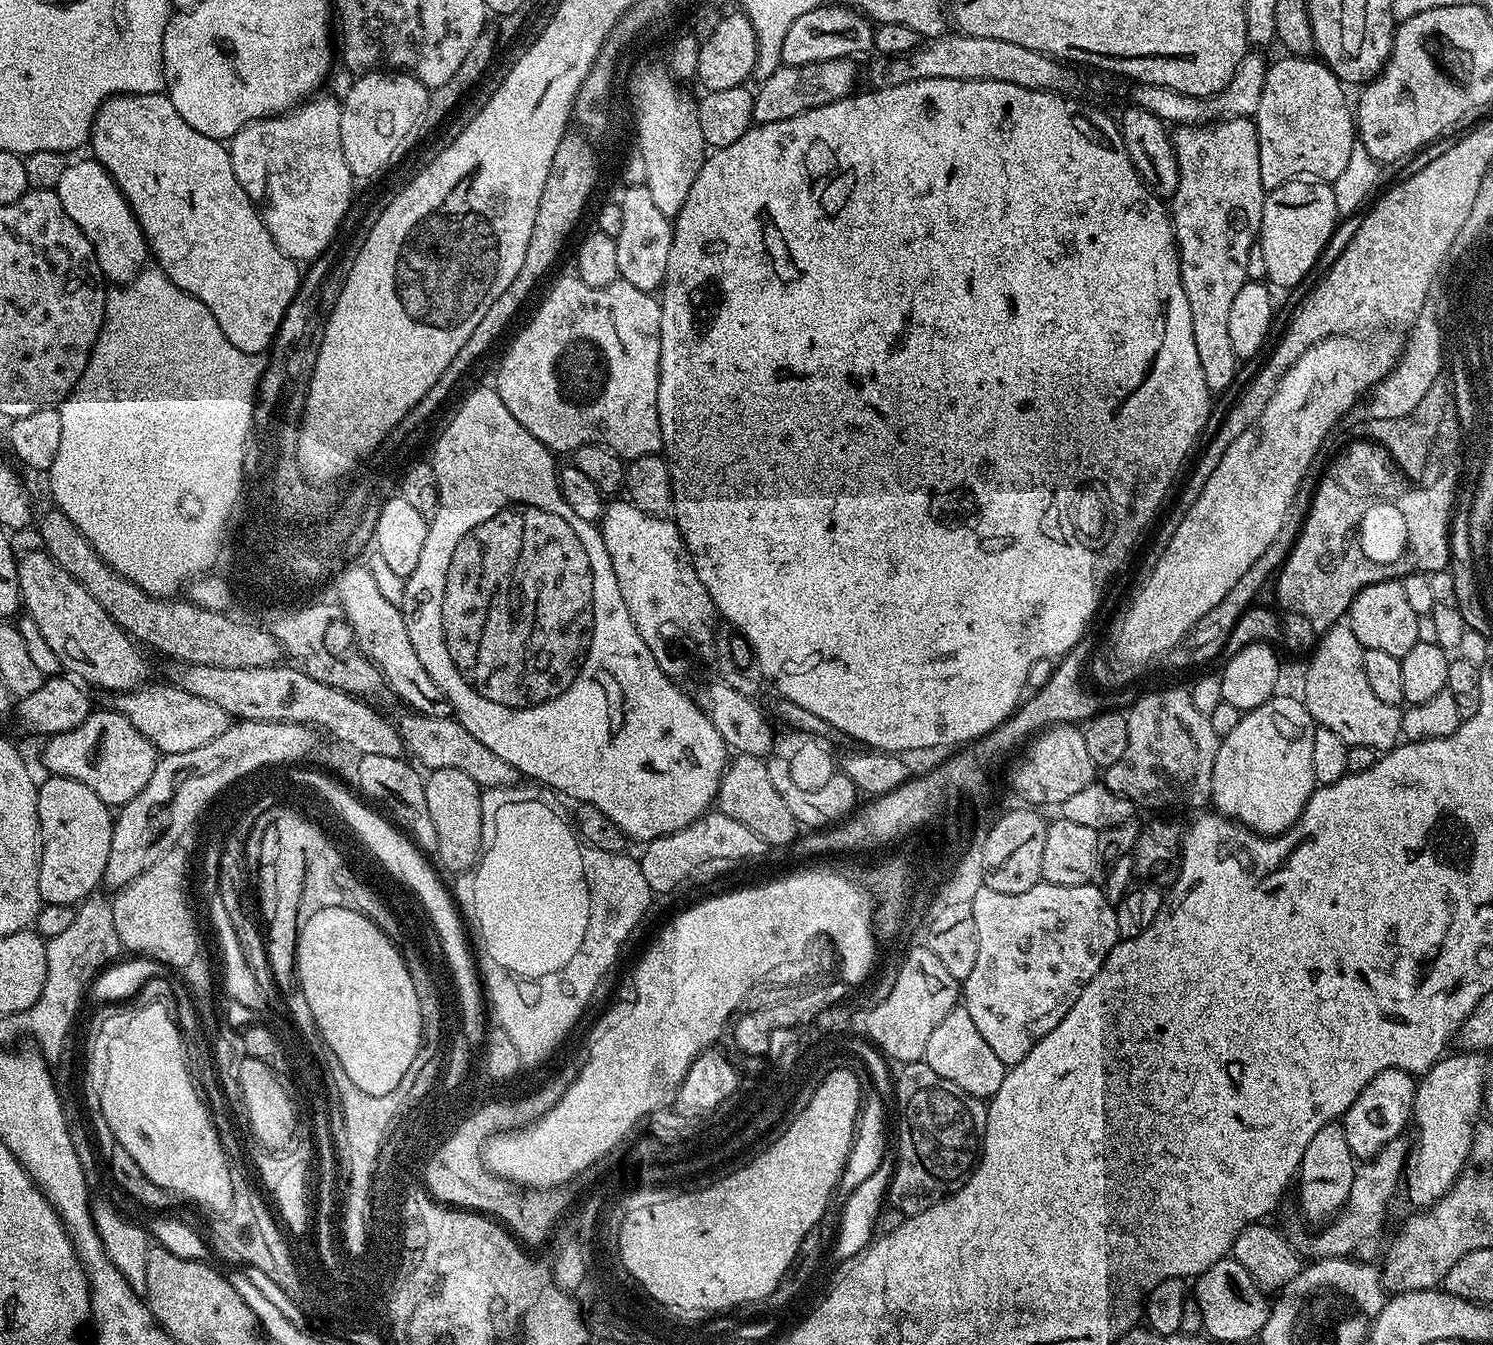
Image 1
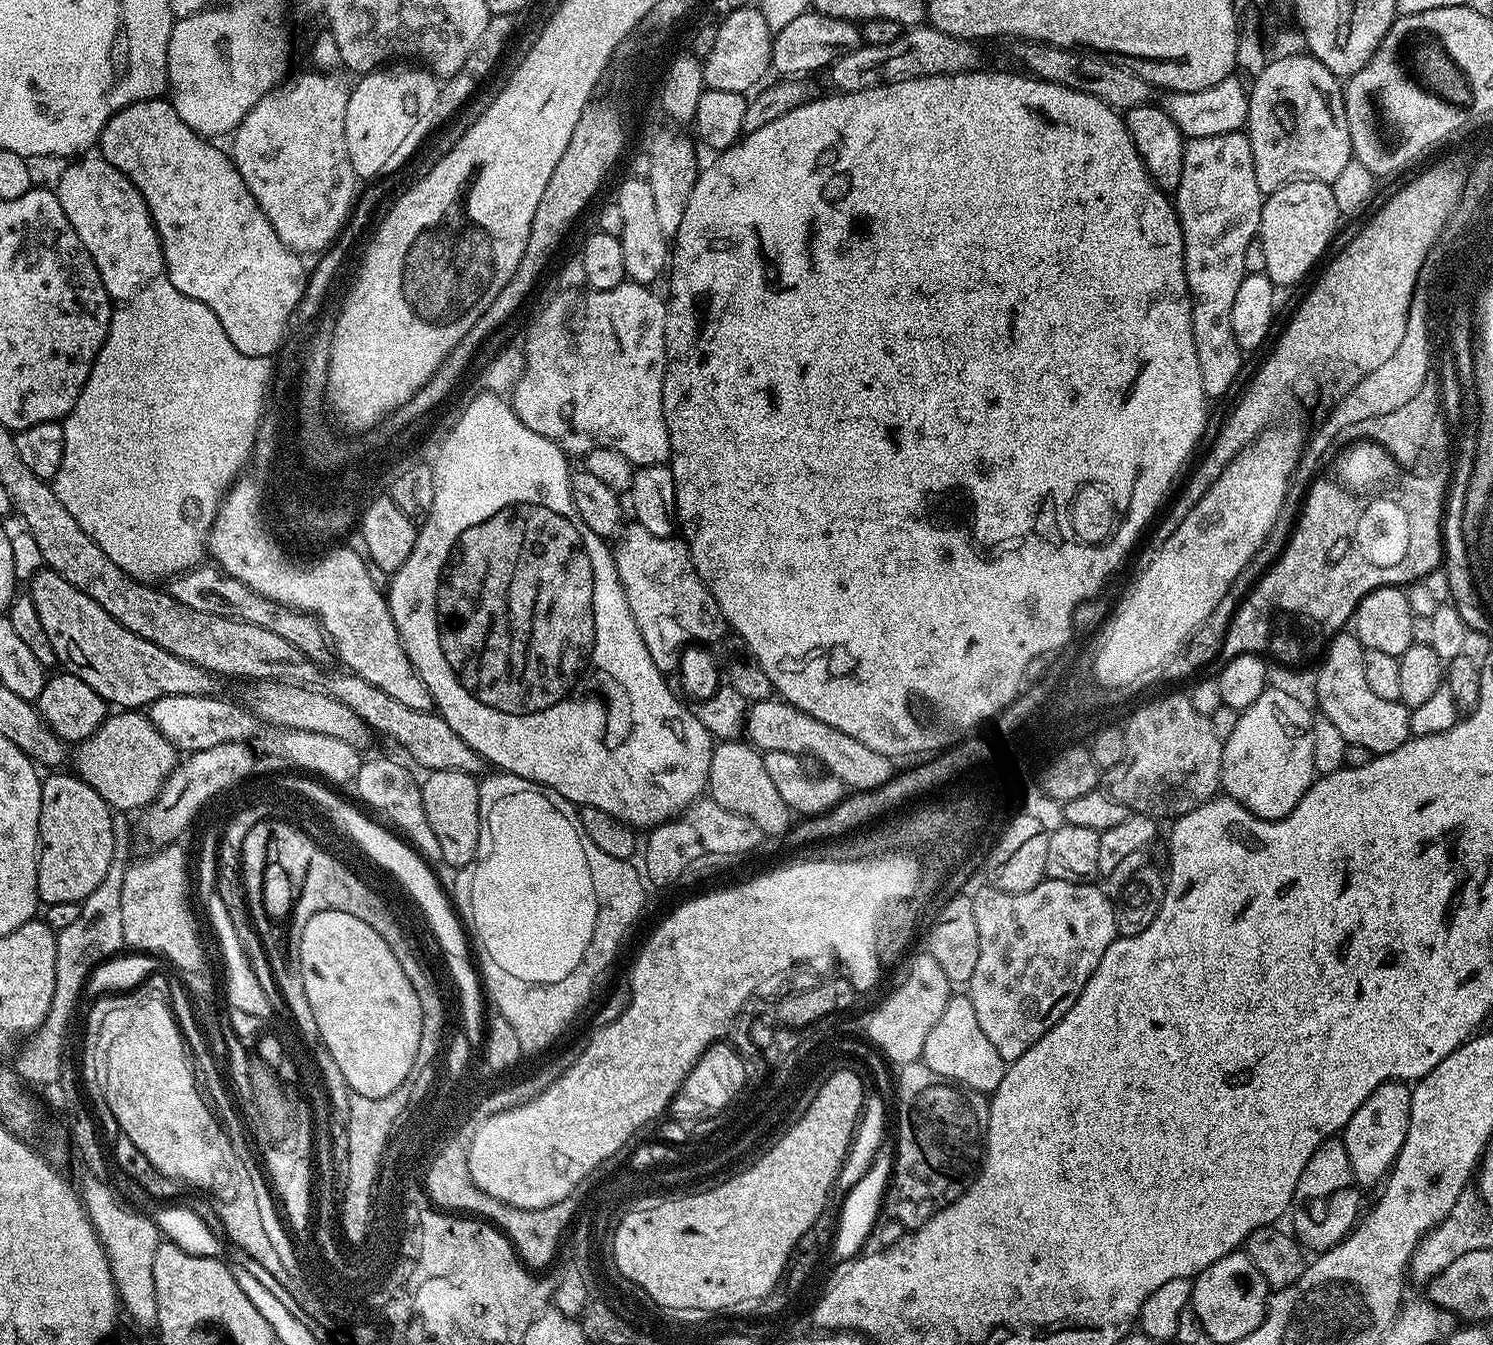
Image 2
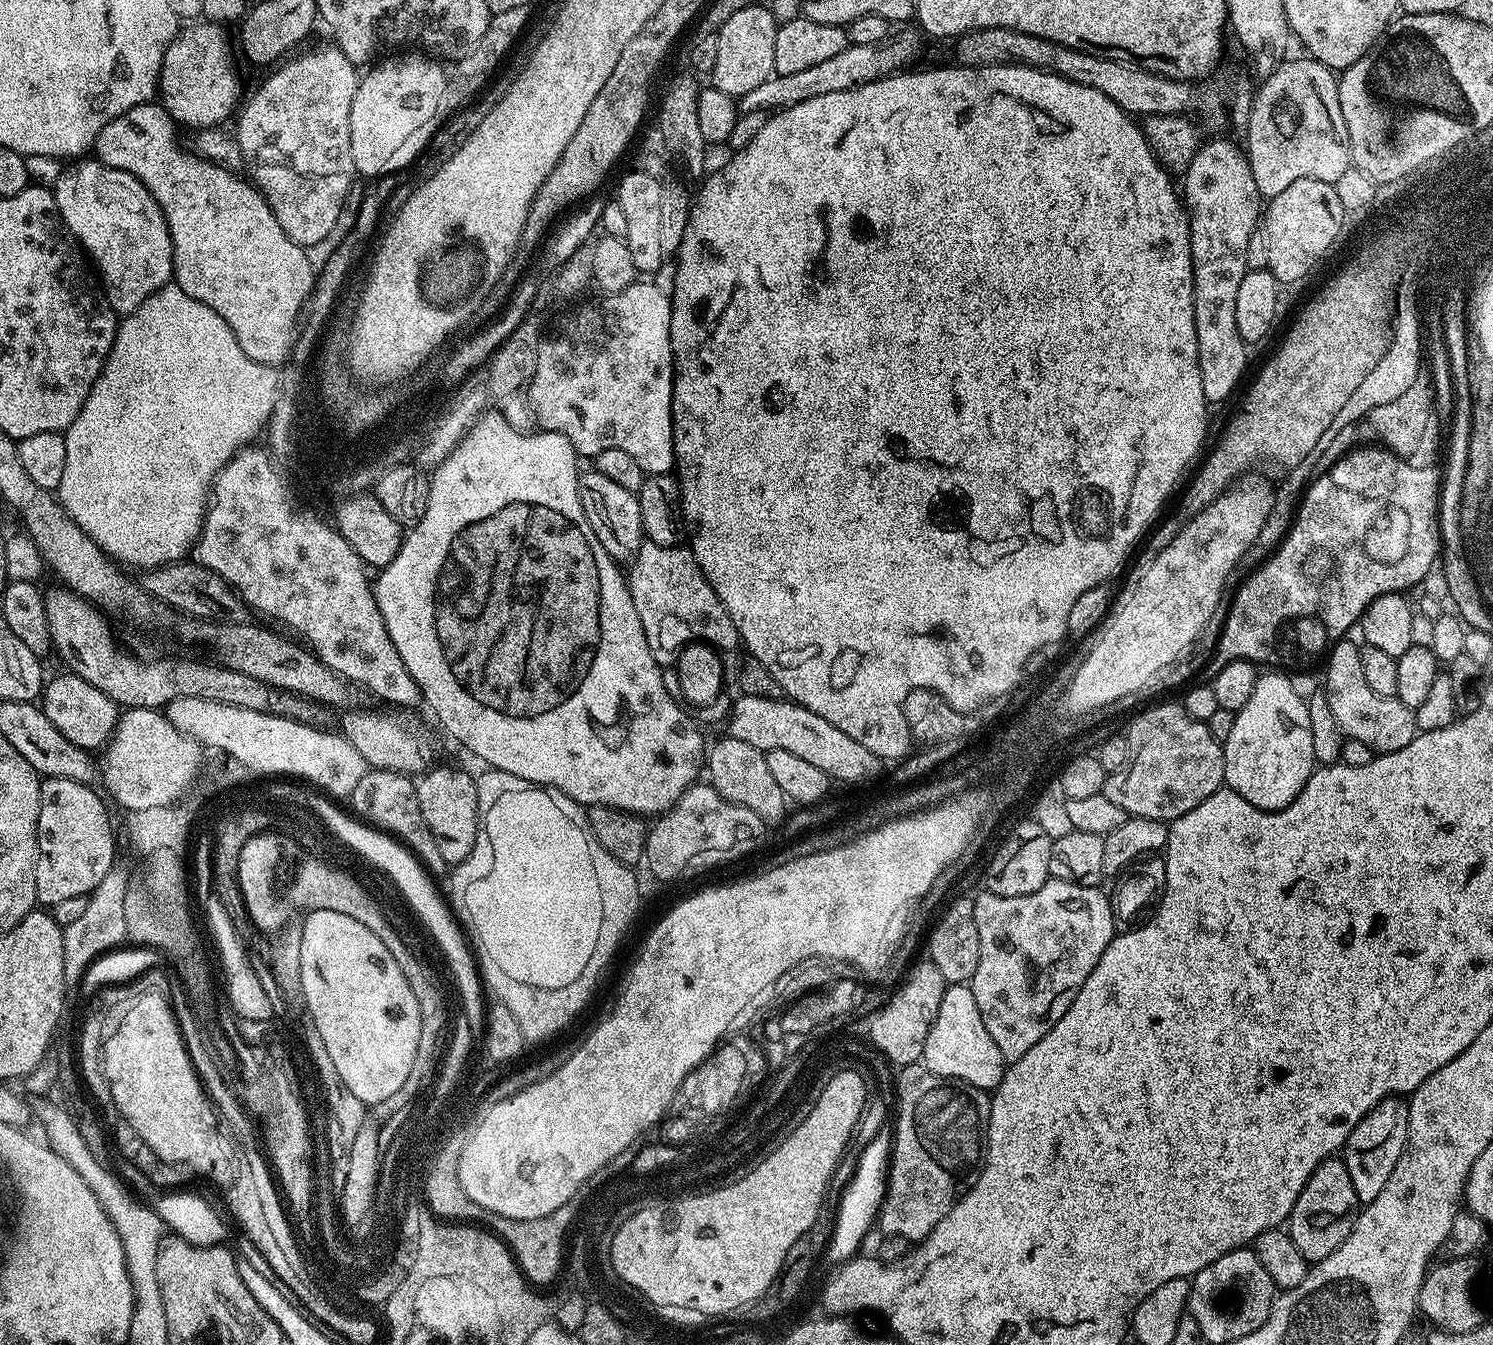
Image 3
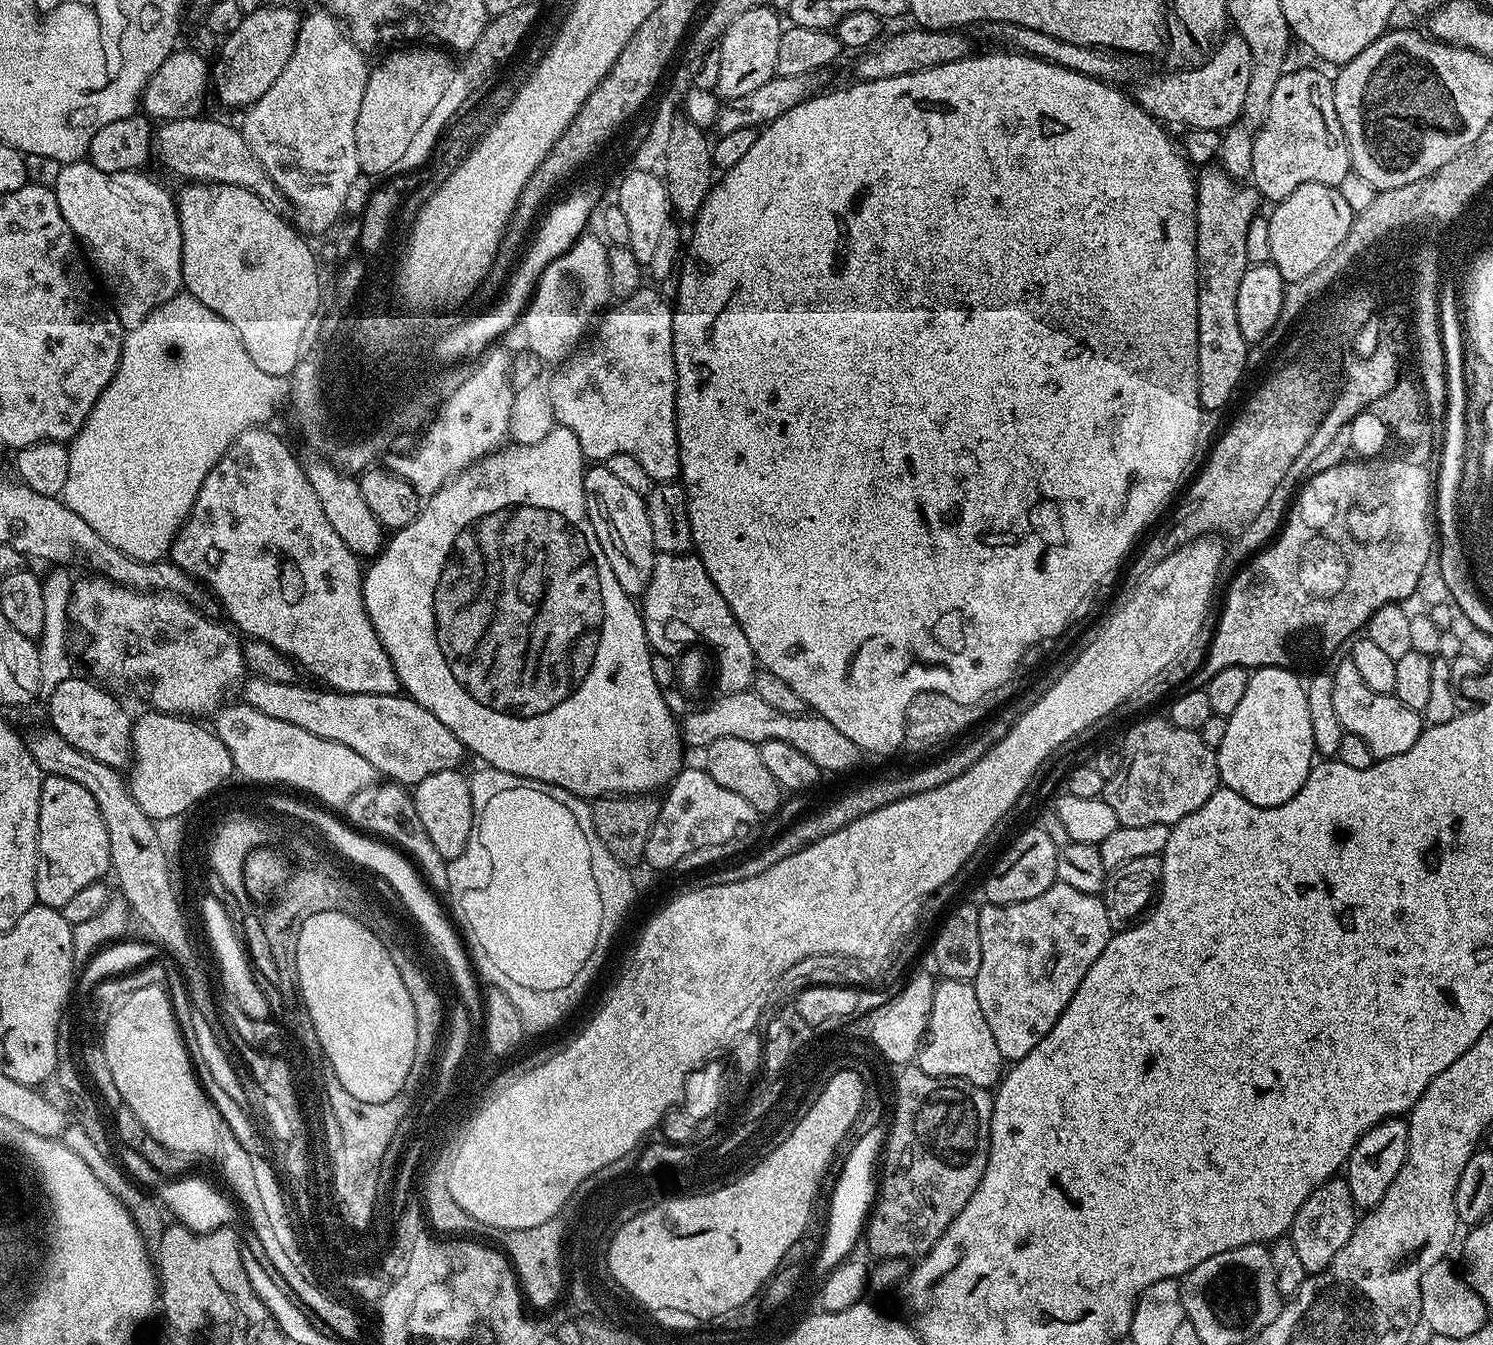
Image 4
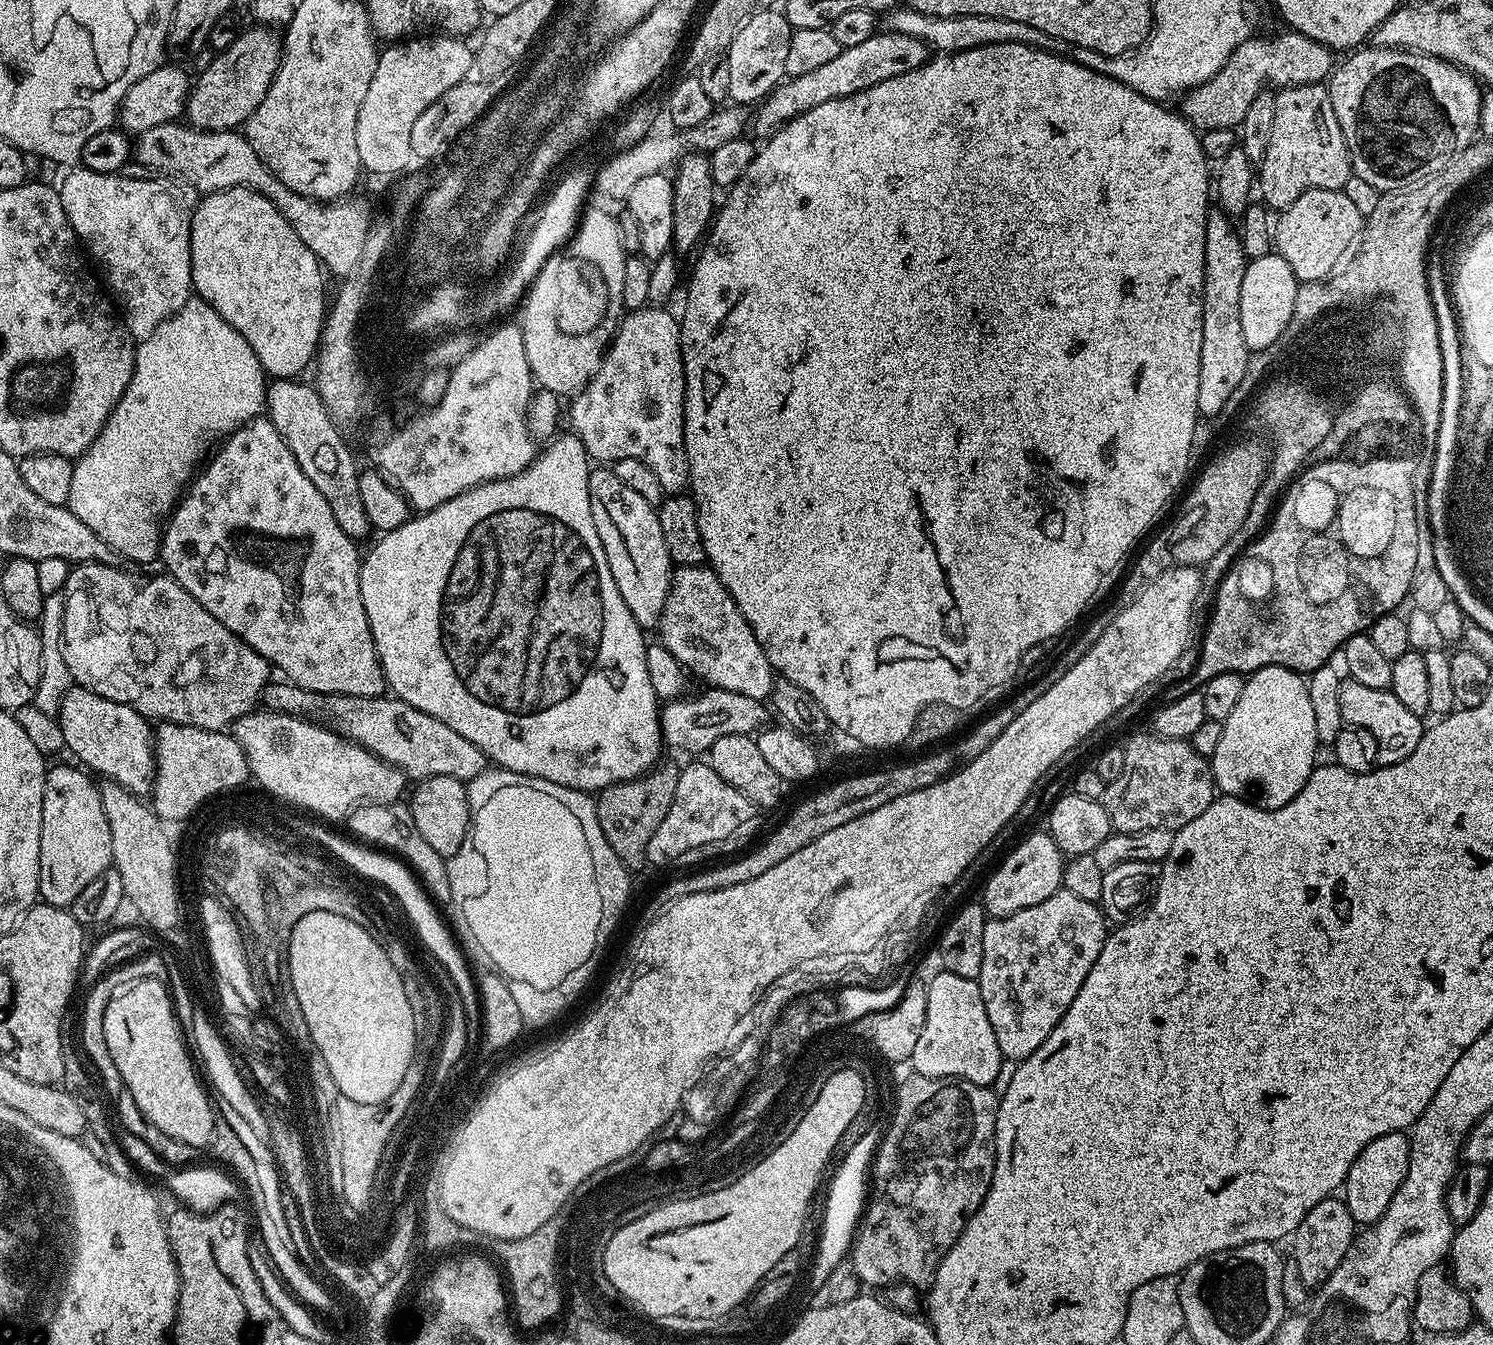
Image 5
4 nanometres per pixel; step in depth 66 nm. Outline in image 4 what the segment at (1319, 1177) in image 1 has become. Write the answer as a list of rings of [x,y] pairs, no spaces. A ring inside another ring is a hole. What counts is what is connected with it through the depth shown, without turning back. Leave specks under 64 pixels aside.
[[[1333,1178],[1312,1191],[1310,1198],[1302,1202],[1290,1229],[1292,1245],[1298,1250],[1305,1273],[1320,1272],[1332,1261],[1334,1254],[1352,1237],[1357,1219],[1358,1207],[1351,1198],[1347,1179]]]

